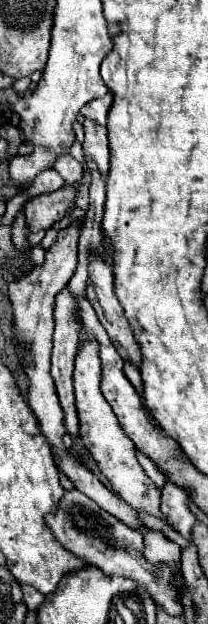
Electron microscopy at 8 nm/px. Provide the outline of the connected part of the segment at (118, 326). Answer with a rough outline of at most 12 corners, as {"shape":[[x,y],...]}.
{"shape":[[92,257],[88,301],[120,357],[142,351],[114,295],[112,267]]}

